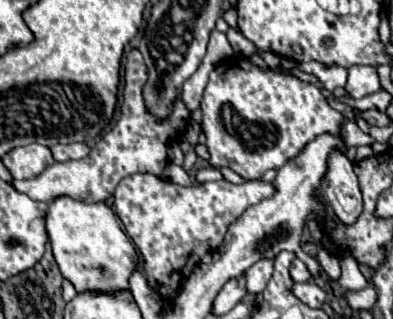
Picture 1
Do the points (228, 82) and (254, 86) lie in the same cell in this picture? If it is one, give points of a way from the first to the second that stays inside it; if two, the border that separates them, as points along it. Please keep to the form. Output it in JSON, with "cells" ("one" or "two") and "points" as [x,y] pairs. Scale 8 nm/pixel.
{"cells":"one","points":[[243,75]]}

